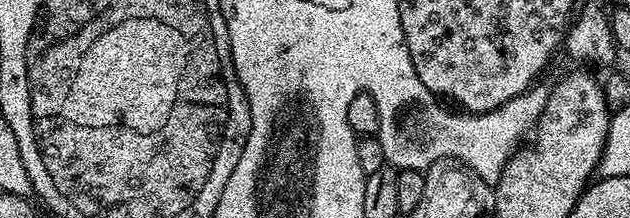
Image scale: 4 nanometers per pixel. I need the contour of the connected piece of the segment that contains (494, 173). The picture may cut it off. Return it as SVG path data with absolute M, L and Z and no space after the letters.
M541 83L533 84L525 93L518 94L487 113L468 114L443 105L439 109L443 118L435 118L435 122L431 122L431 118L423 118L423 114L419 114L419 126L415 126L415 114L407 114L407 106L403 106L403 118L411 118L407 134L411 134L411 130L415 130L415 134L423 134L423 122L427 122L427 130L435 130L435 150L439 150L439 154L435 154L435 162L456 161L493 186L498 182L505 163L520 147L521 135L526 130L528 133L534 129L536 120L548 103L551 86Z

